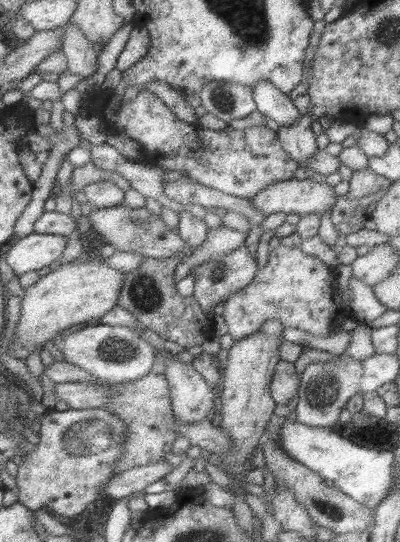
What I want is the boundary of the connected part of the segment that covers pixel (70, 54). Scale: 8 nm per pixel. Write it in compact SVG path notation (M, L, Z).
M67 24L63 35L63 53L68 59L68 72L81 75L83 79L99 71L100 57L96 45L75 25Z

